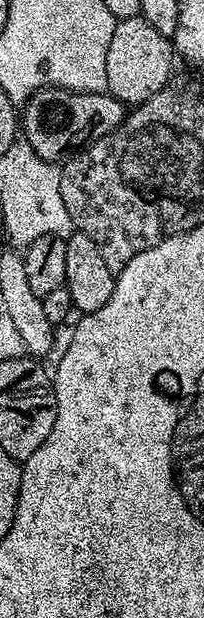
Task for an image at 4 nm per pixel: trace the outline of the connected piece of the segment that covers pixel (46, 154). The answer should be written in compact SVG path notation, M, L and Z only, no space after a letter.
M46 87L37 91L24 104L23 114L19 123L23 128L23 139L35 149L35 153L43 161L64 164L78 151L85 150L95 141L102 139L107 133L111 133L124 121L127 114L126 104L119 102L114 95L99 91L65 91L62 87Z

